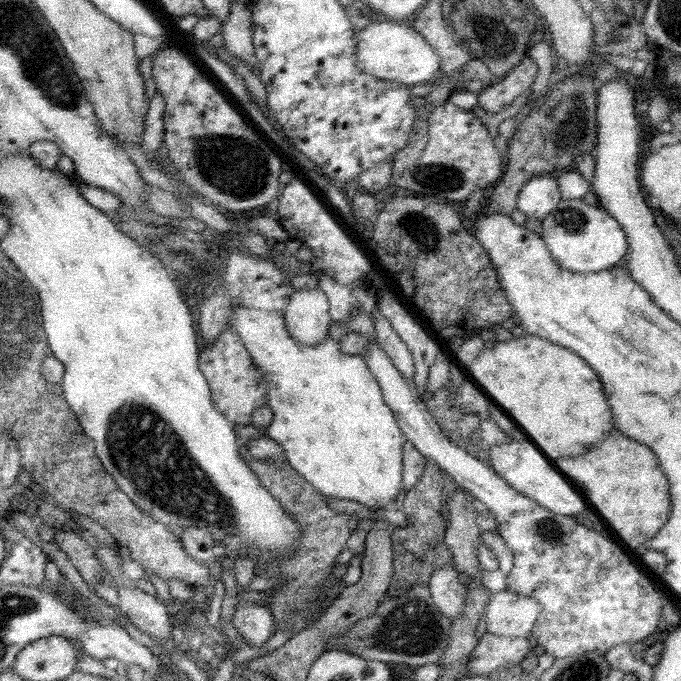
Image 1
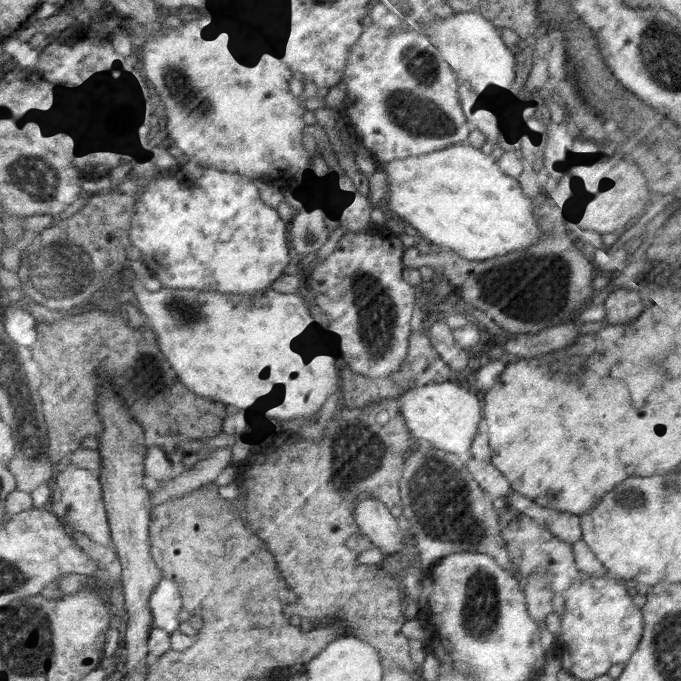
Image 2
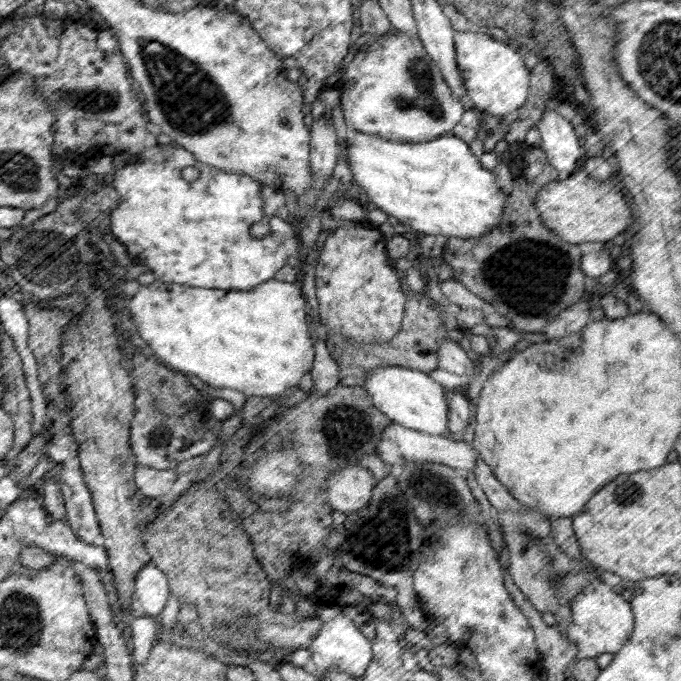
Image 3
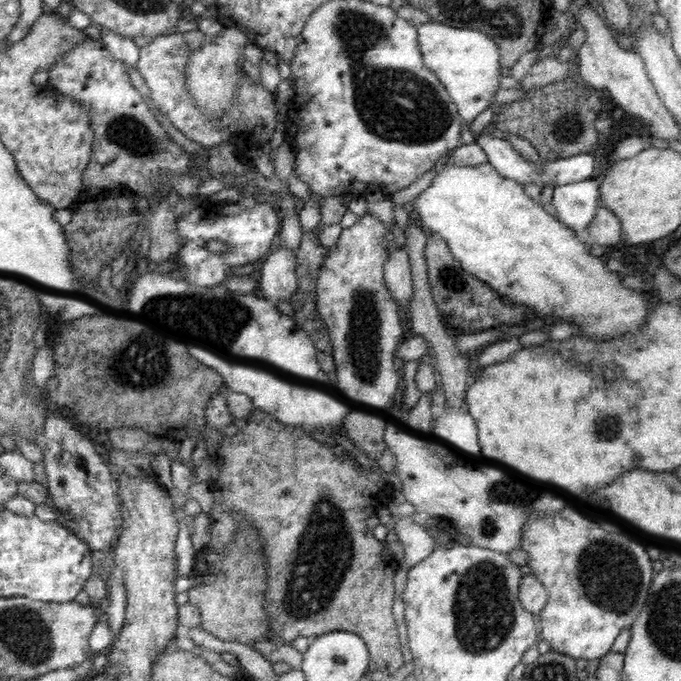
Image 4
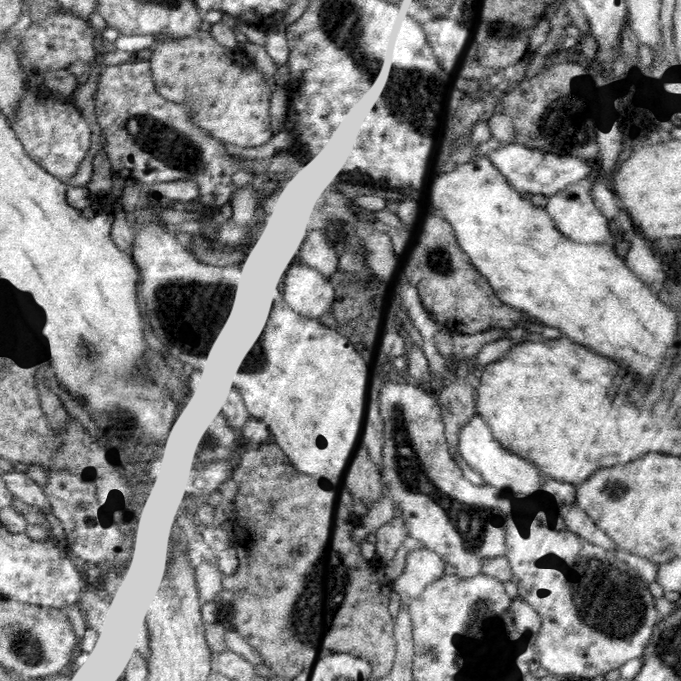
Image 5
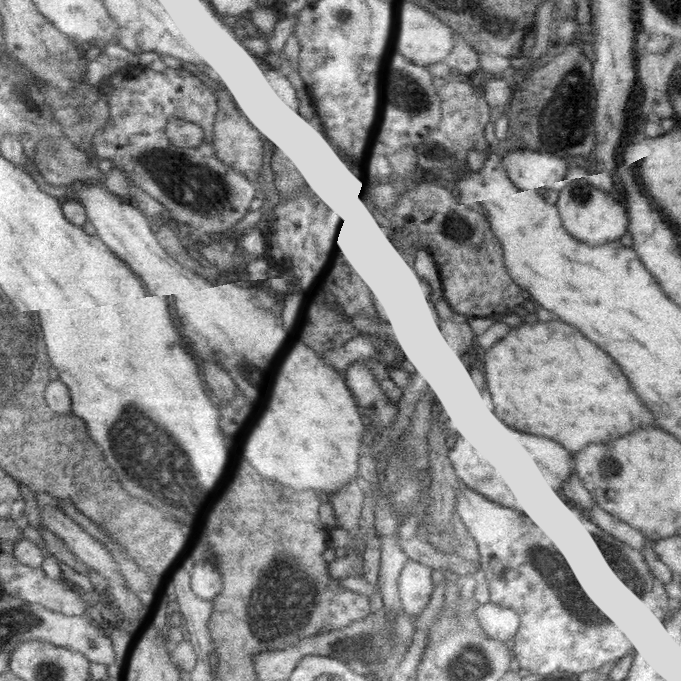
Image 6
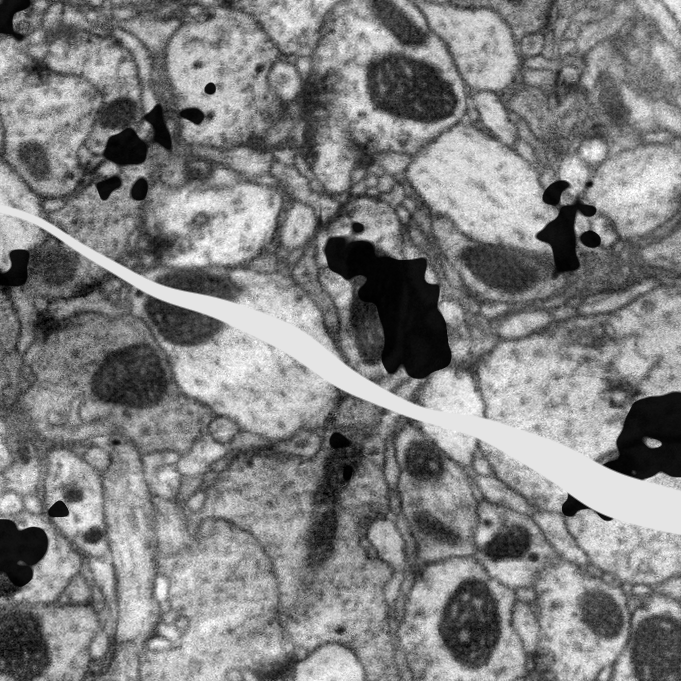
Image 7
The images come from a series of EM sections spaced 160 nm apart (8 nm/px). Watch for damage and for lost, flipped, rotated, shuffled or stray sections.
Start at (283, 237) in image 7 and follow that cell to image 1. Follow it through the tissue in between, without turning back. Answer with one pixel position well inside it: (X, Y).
(308, 314)

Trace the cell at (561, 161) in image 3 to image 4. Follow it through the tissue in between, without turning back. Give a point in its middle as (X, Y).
(575, 203)

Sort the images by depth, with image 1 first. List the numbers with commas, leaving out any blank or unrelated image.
1, 6, 5, 4, 7, 2, 3

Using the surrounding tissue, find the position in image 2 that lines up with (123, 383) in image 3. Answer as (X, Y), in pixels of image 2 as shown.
(132, 392)

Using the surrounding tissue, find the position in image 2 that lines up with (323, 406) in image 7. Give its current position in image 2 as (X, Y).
(336, 405)

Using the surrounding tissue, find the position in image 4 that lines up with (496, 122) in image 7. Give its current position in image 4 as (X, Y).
(488, 142)

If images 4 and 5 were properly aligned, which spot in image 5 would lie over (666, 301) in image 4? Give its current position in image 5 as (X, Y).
(676, 301)

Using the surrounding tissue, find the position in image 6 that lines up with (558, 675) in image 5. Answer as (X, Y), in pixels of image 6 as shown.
(538, 675)

